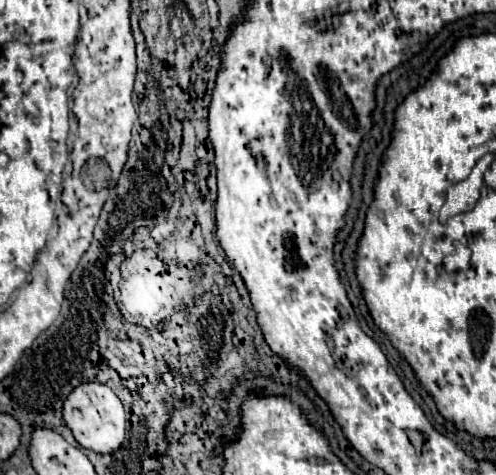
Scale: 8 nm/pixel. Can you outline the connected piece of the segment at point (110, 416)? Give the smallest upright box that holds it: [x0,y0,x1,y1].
[63,383,125,455]

